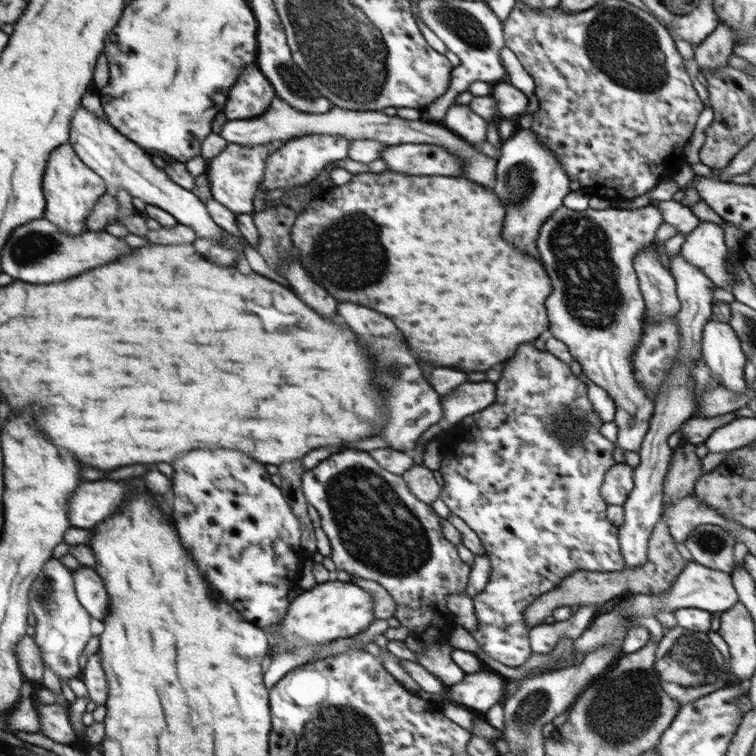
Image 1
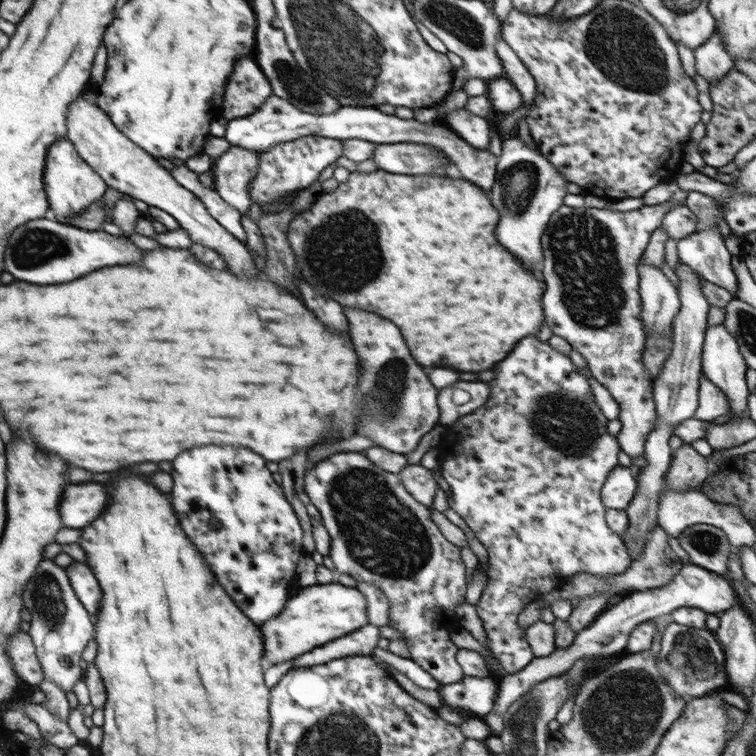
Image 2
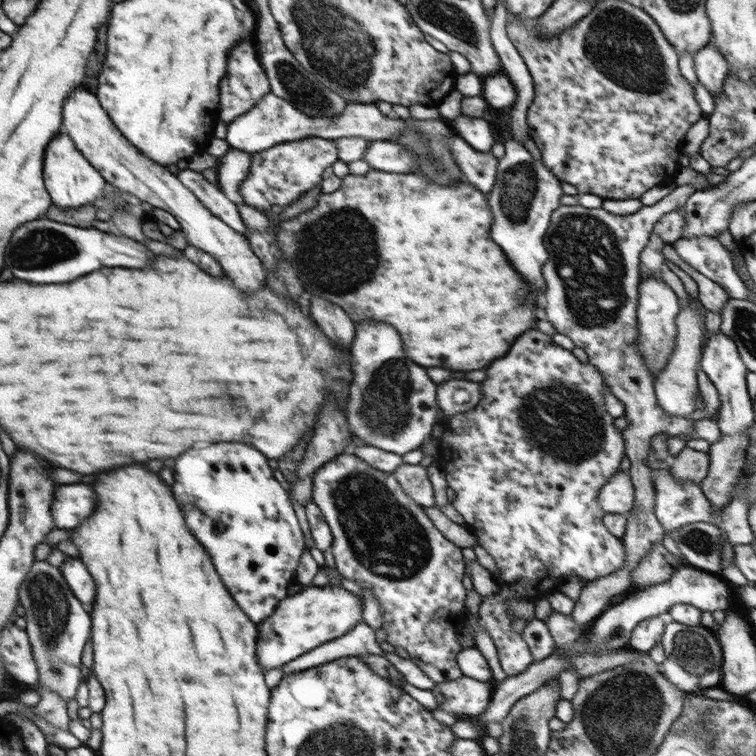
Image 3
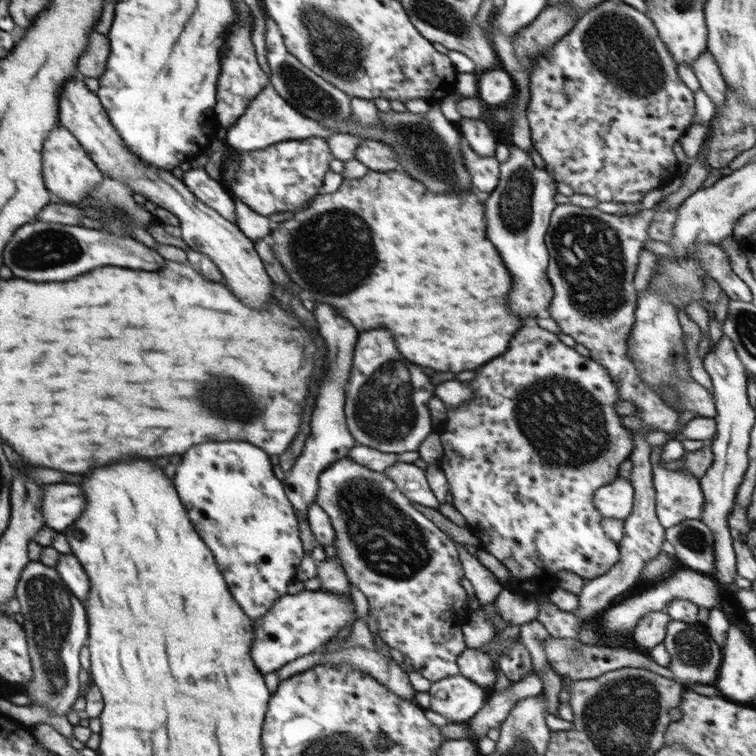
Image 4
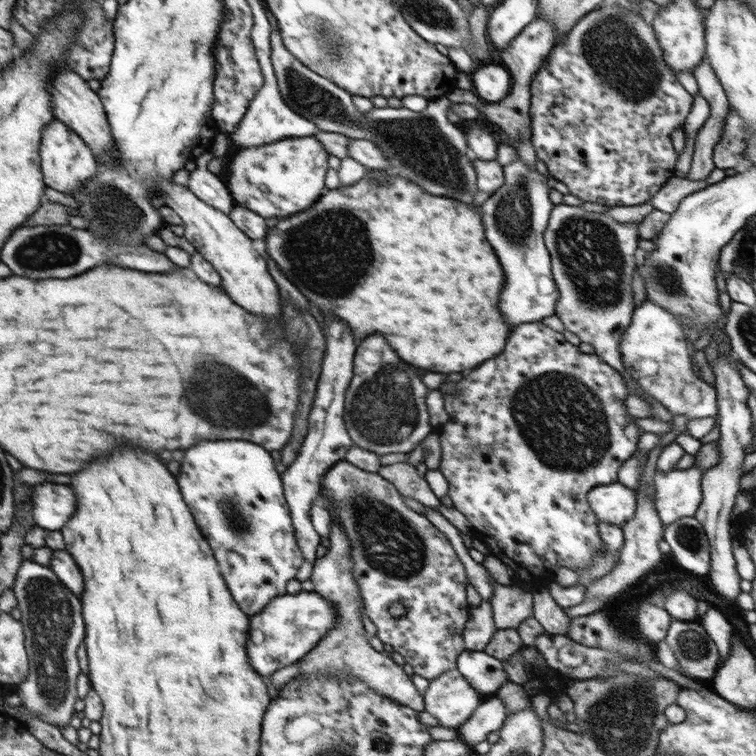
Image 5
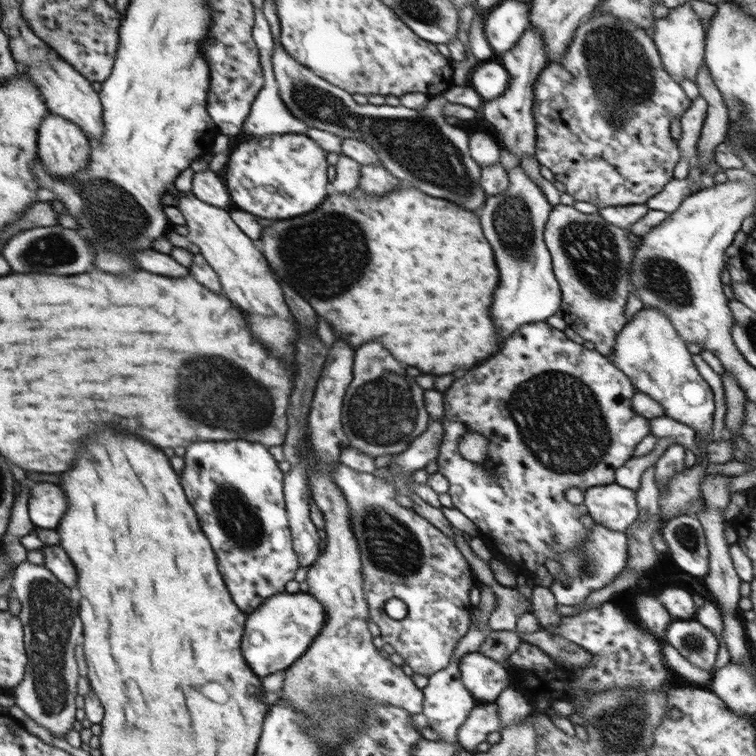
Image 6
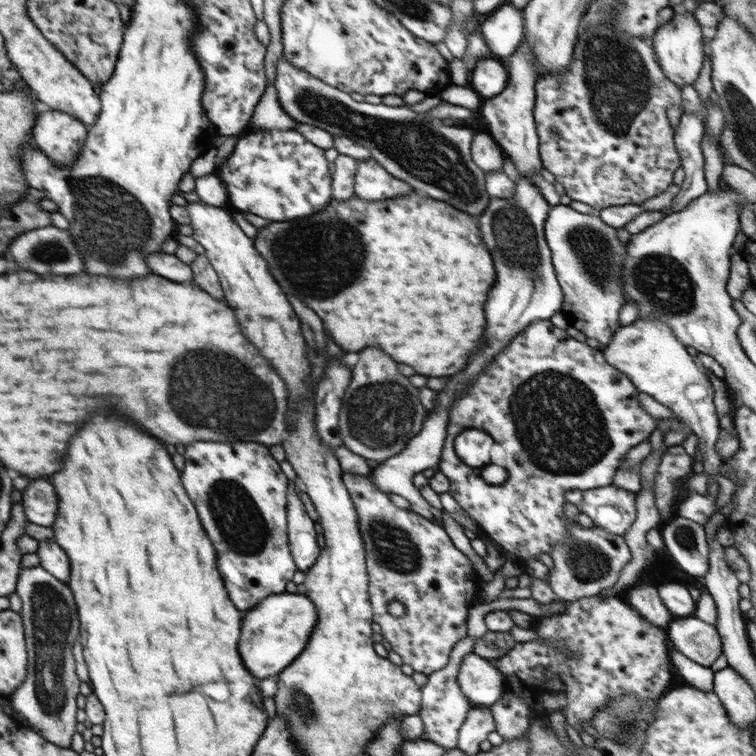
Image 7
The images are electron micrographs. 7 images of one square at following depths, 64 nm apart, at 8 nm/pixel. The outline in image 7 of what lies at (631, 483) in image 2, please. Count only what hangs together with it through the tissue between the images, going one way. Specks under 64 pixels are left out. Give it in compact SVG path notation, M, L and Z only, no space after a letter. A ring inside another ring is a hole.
M612 484L583 491L582 501L578 504L582 514L586 514L592 519L595 526L603 528L612 534L626 534L626 531L632 526L637 517L637 508L635 507L636 493L630 490L624 490L622 487L615 487Z

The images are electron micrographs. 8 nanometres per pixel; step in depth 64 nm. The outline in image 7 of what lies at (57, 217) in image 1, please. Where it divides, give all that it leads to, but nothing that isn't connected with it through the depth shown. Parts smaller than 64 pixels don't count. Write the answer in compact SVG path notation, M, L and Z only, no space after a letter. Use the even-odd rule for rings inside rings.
M44 108L34 124L32 142L58 165L73 165L87 137L87 126L74 115Z

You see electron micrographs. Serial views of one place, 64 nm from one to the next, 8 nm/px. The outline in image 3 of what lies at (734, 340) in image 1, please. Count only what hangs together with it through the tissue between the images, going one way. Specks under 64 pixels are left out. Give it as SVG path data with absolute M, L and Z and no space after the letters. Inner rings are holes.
M722 332L710 336L701 354L700 365L714 383L719 396L720 406L715 420L721 431L721 439L710 444L709 471L706 478L699 482L699 486L713 508L721 510L731 502L733 486L744 473L745 460L747 460L745 453L750 439L747 437L746 429L755 424L752 400L746 389L746 374L749 370L742 361L734 340Z

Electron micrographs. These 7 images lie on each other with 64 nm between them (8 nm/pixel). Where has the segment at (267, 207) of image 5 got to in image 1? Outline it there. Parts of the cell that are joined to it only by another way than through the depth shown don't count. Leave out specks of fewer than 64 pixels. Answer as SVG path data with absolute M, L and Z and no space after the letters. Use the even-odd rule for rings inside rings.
M311 134L285 141L267 156L264 176L256 192L257 198L266 198L266 193L276 188L292 189L294 186L309 184L327 164L346 158L351 142L348 138L331 134Z

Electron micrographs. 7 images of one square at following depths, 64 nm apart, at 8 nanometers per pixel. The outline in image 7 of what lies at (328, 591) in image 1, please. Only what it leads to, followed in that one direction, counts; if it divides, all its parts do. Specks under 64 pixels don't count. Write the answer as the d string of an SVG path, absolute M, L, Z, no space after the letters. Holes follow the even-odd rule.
M278 593L263 598L243 613L238 652L243 665L256 679L276 677L305 649L317 624L317 610L306 594Z

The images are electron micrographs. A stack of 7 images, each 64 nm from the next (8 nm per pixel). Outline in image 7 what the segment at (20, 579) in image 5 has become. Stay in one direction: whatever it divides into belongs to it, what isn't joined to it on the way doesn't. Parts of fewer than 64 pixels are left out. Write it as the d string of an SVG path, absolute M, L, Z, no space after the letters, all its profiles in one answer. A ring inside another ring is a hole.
M40 566L22 568L18 575L15 592L22 600L21 617L26 627L26 642L29 647L29 677L9 696L8 702L17 710L27 724L56 746L70 748L76 732L76 696L80 693L80 682L75 671L73 644L81 642L80 621L72 589L61 580L54 578Z

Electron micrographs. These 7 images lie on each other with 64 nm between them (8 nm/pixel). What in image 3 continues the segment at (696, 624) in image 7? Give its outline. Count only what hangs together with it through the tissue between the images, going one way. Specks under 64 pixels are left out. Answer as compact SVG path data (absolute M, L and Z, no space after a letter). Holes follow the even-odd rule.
M673 621L665 626L660 644L663 644L664 654L667 656L660 665L660 671L680 690L686 694L700 694L702 689L720 686L723 652L721 644L710 628L702 625L688 626Z

